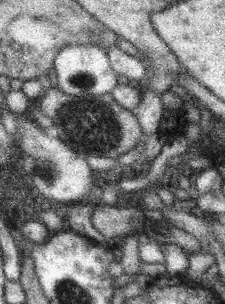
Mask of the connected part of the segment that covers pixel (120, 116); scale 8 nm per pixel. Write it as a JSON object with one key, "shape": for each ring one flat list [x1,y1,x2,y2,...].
{"shape":[[49,87,38,100,45,116,51,118,57,136,79,156,114,158,131,150,141,137,141,127,132,111,117,104,110,93,93,96,87,93,69,96,57,87]]}

